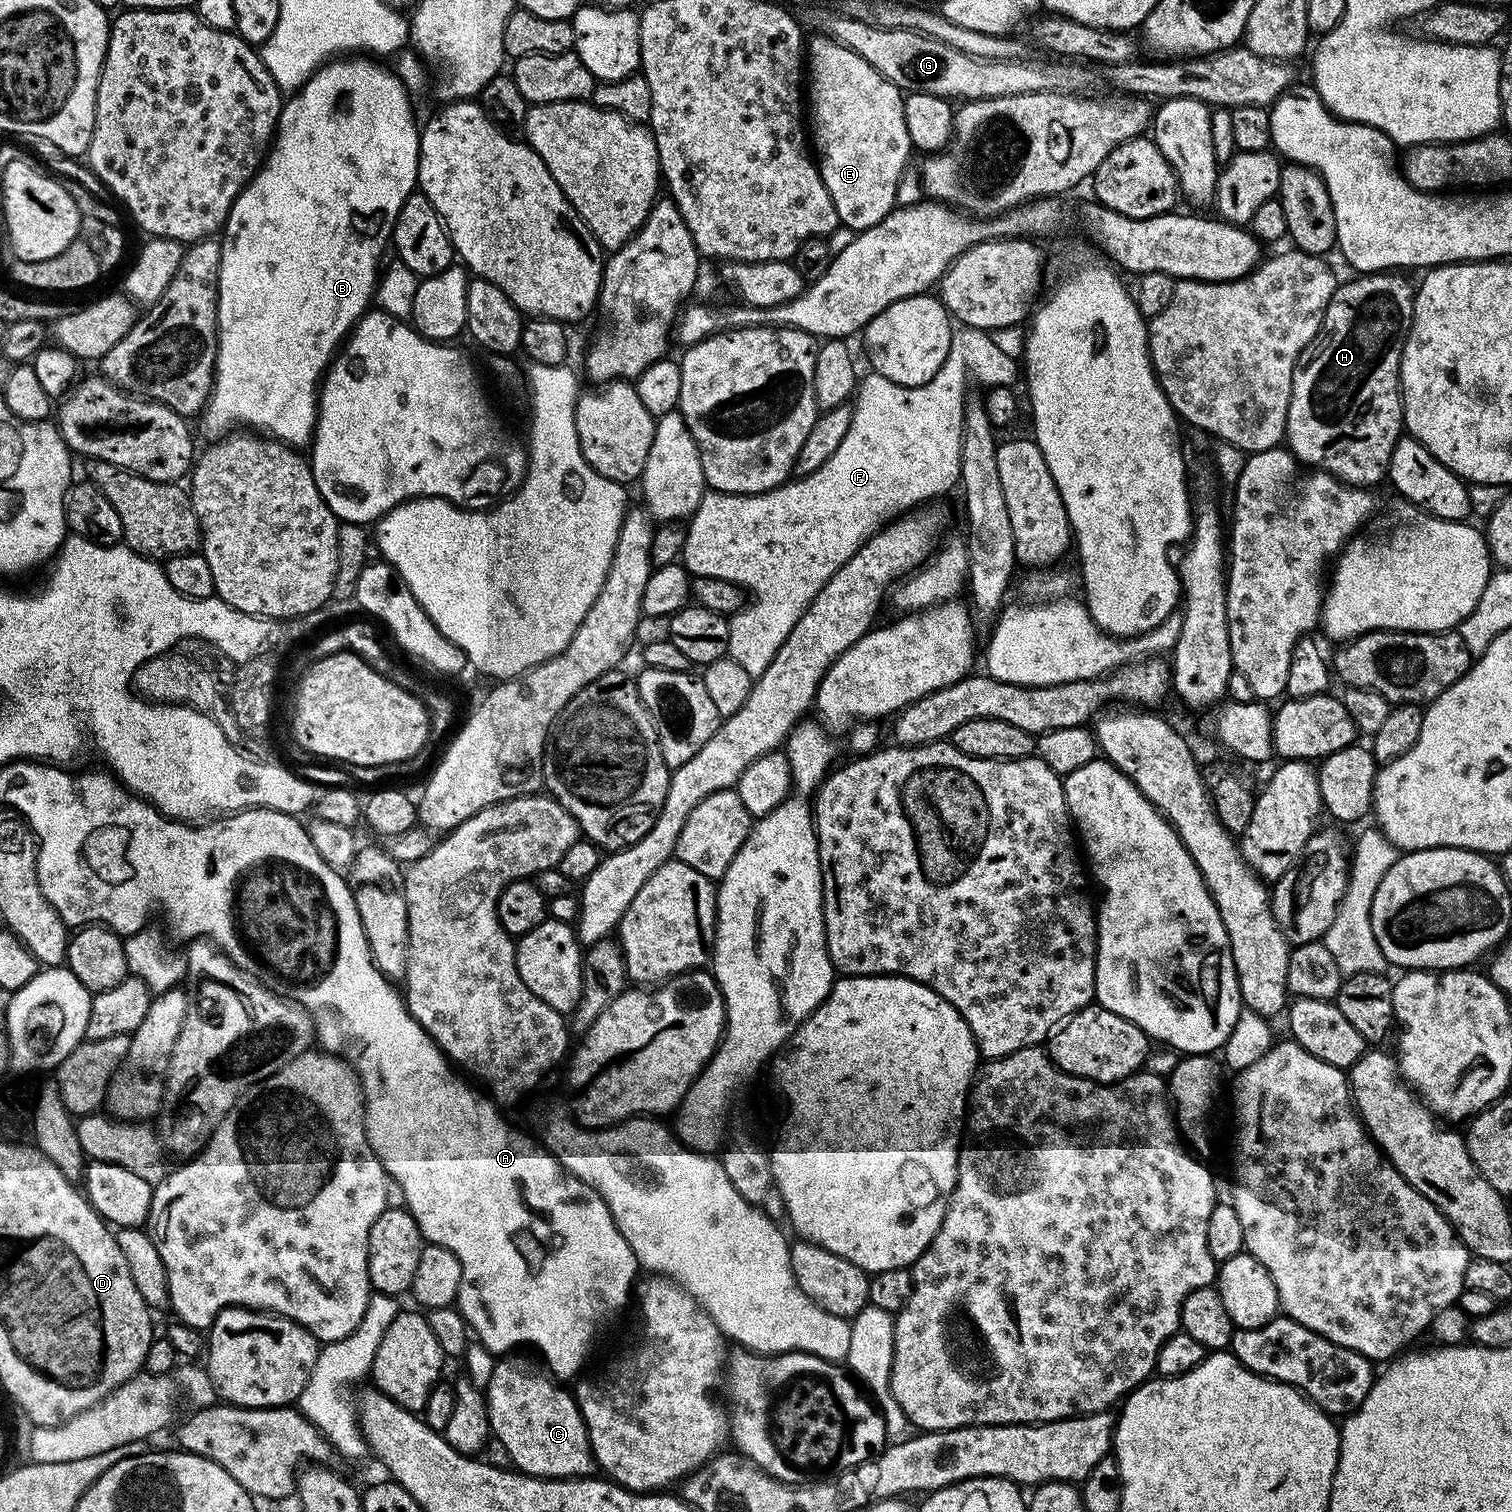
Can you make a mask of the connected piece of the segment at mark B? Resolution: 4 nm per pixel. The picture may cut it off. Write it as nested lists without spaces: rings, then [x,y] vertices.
[[[333,58],[323,64],[299,92],[291,93],[283,101],[268,155],[264,157],[264,163],[252,181],[238,194],[222,229],[222,262],[216,287],[216,379],[212,395],[208,397],[198,420],[201,430],[212,436],[208,438],[219,438],[237,426],[243,426],[289,446],[307,445],[311,441],[312,433],[316,431],[318,389],[324,374],[333,356],[347,340],[349,332],[369,311],[376,295],[378,273],[382,268],[380,255],[384,247],[389,247],[392,227],[398,218],[398,210],[402,210],[402,202],[406,202],[408,195],[418,188],[416,175],[420,157],[420,128],[412,113],[411,98],[409,90],[391,67],[383,68],[380,62],[372,58]]]

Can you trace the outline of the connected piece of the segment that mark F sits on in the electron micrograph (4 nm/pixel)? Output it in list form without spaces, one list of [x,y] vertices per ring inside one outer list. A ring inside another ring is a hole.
[[[957,327],[952,333],[950,350],[946,354],[946,362],[942,362],[942,370],[938,370],[938,374],[934,374],[934,378],[930,378],[930,382],[926,382],[917,388],[898,386],[894,382],[890,382],[890,378],[882,378],[875,374],[868,374],[865,380],[863,377],[859,381],[858,391],[854,396],[852,421],[850,422],[850,430],[846,430],[846,438],[842,438],[842,442],[838,442],[838,450],[834,450],[834,454],[830,454],[828,461],[822,466],[818,466],[818,470],[814,470],[809,476],[789,479],[779,488],[771,488],[769,492],[759,492],[753,496],[735,496],[733,492],[713,491],[704,495],[702,502],[696,508],[696,513],[686,524],[688,537],[686,538],[682,563],[693,577],[726,578],[734,581],[739,588],[744,589],[745,593],[750,594],[750,599],[745,603],[744,609],[731,617],[732,641],[728,647],[728,656],[734,662],[738,662],[738,666],[742,666],[742,670],[746,670],[746,674],[750,674],[754,678],[758,677],[764,673],[766,666],[770,666],[770,662],[774,662],[774,654],[778,654],[782,642],[786,642],[790,630],[794,630],[798,618],[802,618],[802,614],[808,609],[810,602],[818,594],[818,590],[822,590],[822,586],[826,586],[828,579],[863,546],[868,537],[880,531],[882,526],[887,525],[890,518],[903,513],[905,510],[915,509],[925,502],[935,501],[932,500],[935,496],[942,495],[947,488],[953,487],[955,489],[959,485],[960,459],[962,458],[962,442],[964,441],[964,399],[970,395],[968,375],[972,375],[978,383],[984,384],[985,389],[1015,385],[1017,383],[1015,381],[1016,376],[1018,380],[1017,357],[1015,360],[1002,345],[995,344],[988,336],[991,335],[983,328]]]

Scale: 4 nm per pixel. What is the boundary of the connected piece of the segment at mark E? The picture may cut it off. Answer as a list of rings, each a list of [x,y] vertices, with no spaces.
[[[816,34],[813,37],[813,40],[809,39],[806,44],[806,112],[810,117],[810,140],[811,143],[812,140],[816,143],[817,153],[815,152],[815,155],[818,157],[820,176],[823,178],[826,190],[834,202],[834,210],[838,210],[838,218],[841,225],[845,228],[863,230],[874,226],[878,222],[882,222],[882,218],[886,218],[886,214],[897,207],[896,191],[900,185],[900,178],[909,167],[908,155],[913,155],[914,152],[910,142],[910,134],[906,134],[906,118],[904,117],[905,93],[901,92],[898,86],[894,86],[886,78],[882,78],[882,74],[878,74],[878,70],[874,70],[874,66],[870,66],[870,62],[866,62],[866,58],[854,54],[854,50],[842,46],[836,40],[832,40],[829,36],[823,34]]]

